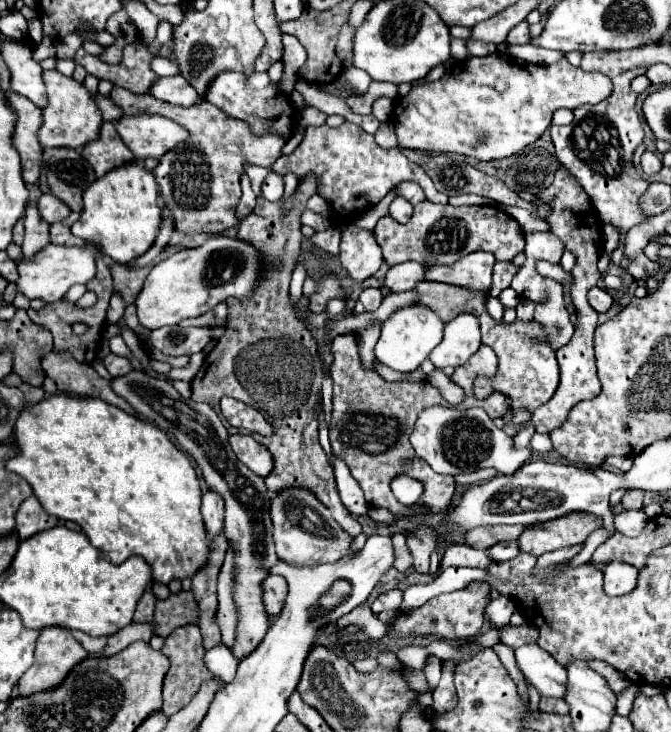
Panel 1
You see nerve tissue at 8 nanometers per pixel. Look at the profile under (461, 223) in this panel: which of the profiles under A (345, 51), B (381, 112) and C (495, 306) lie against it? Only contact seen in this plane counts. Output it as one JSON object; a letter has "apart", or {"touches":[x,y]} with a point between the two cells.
{"A":"apart","B":"apart","C":"apart"}

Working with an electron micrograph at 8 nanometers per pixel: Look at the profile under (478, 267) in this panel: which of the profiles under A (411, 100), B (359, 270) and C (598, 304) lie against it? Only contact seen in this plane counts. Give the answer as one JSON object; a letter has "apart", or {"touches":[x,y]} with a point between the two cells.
{"A":"apart","B":"apart","C":"apart"}

